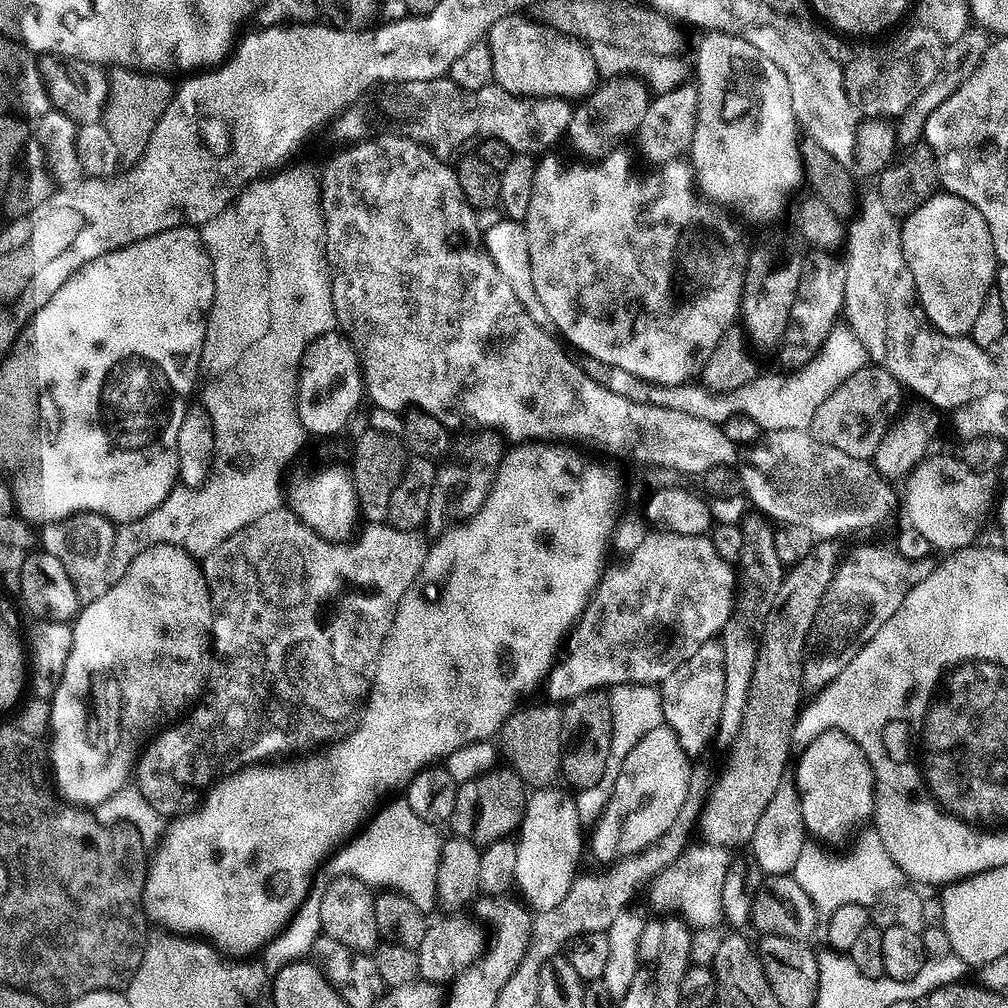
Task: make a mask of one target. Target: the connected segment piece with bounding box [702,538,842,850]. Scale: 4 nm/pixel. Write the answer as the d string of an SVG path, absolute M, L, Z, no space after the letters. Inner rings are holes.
M820 538L813 543L812 548L808 553L802 557L799 557L795 562L796 565L787 569L782 586L778 590L778 598L774 598L774 606L770 610L770 614L766 618L766 626L762 630L762 638L760 639L760 649L758 650L758 662L754 662L754 678L750 678L750 698L746 698L746 714L742 716L742 730L738 732L738 738L735 743L732 744L730 749L730 755L732 757L728 760L728 769L724 772L724 777L719 780L715 785L714 791L711 793L710 799L706 804L706 815L702 820L702 828L704 824L703 836L707 843L713 844L714 846L722 846L729 850L736 850L739 844L744 846L751 845L752 839L754 838L754 829L758 827L758 821L762 818L762 813L766 810L767 804L770 803L770 798L774 798L774 793L778 791L778 786L786 779L787 770L790 768L790 760L788 764L788 755L792 752L792 735L795 734L796 728L798 729L798 721L800 719L800 709L802 707L802 701L805 699L804 692L806 693L806 685L804 682L804 658L810 647L810 637L817 627L818 621L816 619L816 612L822 606L824 601L824 595L828 592L828 587L831 586L832 580L836 577L836 570L842 563L842 557L840 557L840 548L835 539L832 538Z

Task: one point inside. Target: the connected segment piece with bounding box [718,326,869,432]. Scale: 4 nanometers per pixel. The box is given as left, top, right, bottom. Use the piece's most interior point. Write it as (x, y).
(791, 404)

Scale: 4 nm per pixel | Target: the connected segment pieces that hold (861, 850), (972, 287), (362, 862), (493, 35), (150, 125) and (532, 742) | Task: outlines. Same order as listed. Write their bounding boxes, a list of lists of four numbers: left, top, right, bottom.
[[791,830,906,914],[900,192,998,336],[322,799,442,913],[486,14,598,97],[102,67,174,162],[498,702,564,789]]

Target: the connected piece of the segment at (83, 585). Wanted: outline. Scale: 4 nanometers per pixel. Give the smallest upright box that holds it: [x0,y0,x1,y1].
[43,512,117,604]

